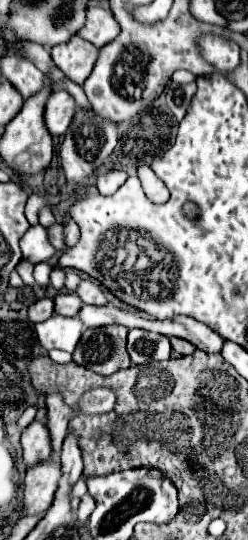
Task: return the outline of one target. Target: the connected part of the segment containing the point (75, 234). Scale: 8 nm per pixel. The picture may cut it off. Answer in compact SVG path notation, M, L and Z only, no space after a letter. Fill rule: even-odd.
M68 221L64 225L64 235L66 235L66 245L74 247L78 243L78 239L80 239L80 227L74 221Z

